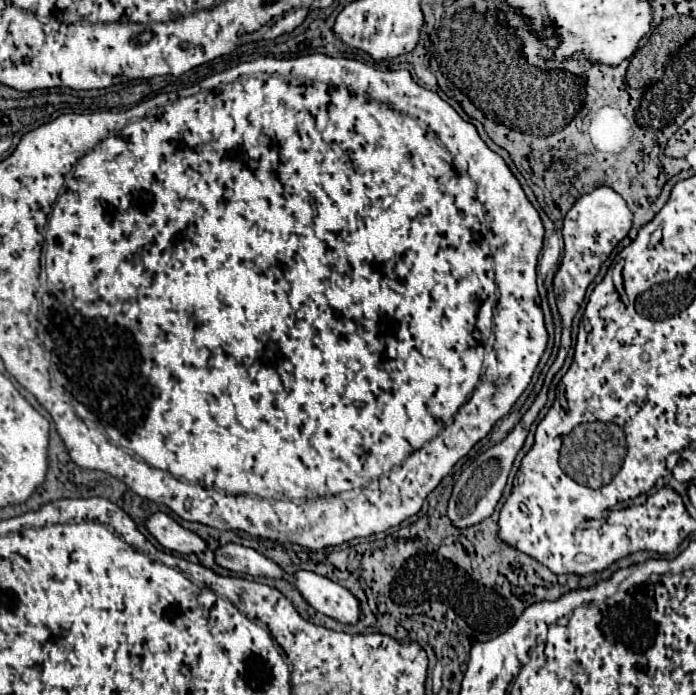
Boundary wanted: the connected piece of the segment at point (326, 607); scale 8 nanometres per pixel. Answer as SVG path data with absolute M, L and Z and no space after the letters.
M297 572L295 588L321 614L331 616L343 624L357 624L361 618L359 600L343 586L331 582L315 572Z

